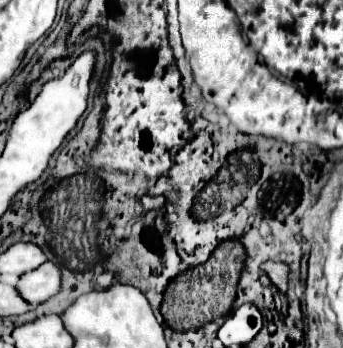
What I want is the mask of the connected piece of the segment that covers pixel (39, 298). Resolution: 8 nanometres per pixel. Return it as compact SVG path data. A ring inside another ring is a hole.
M53 261L43 263L39 269L25 273L17 285L19 293L31 305L41 305L61 291L61 267Z

